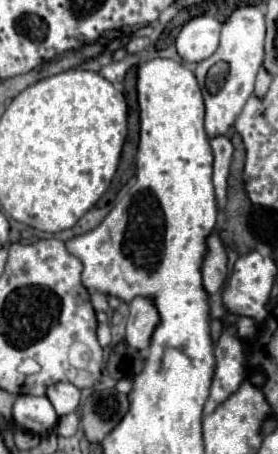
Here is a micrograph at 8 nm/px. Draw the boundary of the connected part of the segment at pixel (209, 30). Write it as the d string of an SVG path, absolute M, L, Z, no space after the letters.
M213 16L191 18L177 36L177 52L185 62L203 62L219 46L221 24Z

